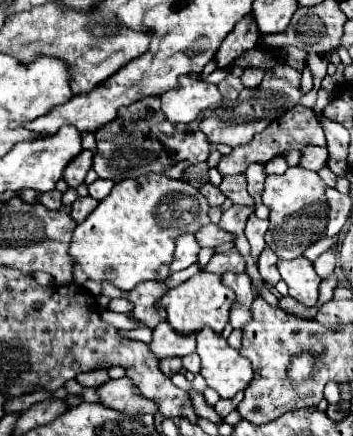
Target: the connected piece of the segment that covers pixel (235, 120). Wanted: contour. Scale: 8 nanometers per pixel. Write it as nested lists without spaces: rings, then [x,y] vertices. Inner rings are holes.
[[[288,64],[274,66],[274,68],[266,70],[266,76],[260,86],[242,90],[242,94],[238,96],[238,102],[234,104],[232,110],[222,110],[220,114],[210,114],[208,118],[204,118],[200,122],[200,130],[208,136],[208,140],[212,144],[224,142],[232,148],[246,144],[252,140],[254,134],[262,132],[270,122],[274,122],[274,118],[278,118],[278,114],[284,114],[284,110],[290,110],[290,106],[300,104],[300,98],[304,96],[300,90],[300,80],[302,80],[302,74],[298,70],[294,70],[292,66],[288,66]]]

